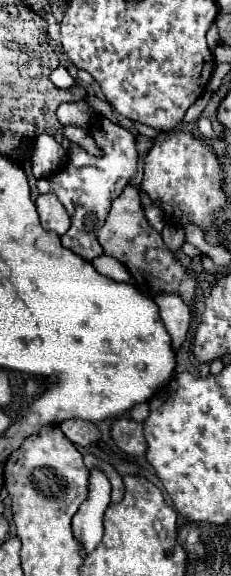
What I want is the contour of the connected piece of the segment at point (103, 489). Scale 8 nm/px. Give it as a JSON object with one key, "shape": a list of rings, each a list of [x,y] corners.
{"shape":[[[92,467],[88,477],[88,497],[72,519],[72,531],[84,545],[86,553],[92,553],[102,541],[102,517],[110,505],[110,483],[102,469]]]}

